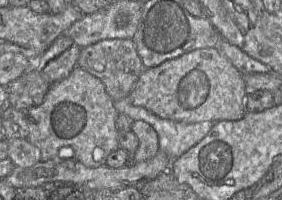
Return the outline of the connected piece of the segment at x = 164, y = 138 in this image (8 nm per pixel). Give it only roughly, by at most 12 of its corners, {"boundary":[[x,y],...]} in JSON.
{"boundary":[[129,96],[113,103],[118,113],[150,124],[159,150],[171,161],[198,144],[215,122],[161,118]]}

